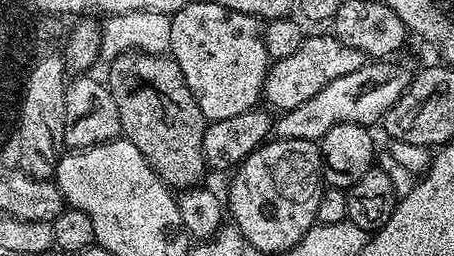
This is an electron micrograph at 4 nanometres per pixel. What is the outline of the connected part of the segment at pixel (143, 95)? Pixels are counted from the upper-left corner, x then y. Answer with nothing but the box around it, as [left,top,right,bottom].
[107,51,207,189]

